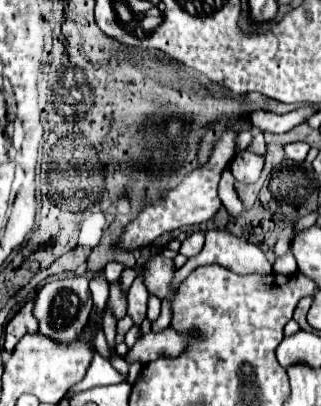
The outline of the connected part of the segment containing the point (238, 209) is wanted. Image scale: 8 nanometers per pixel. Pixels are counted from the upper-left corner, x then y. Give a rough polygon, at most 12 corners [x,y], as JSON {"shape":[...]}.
{"shape":[[230,164],[221,182],[219,198],[225,210],[237,218],[243,212],[235,188]]}

